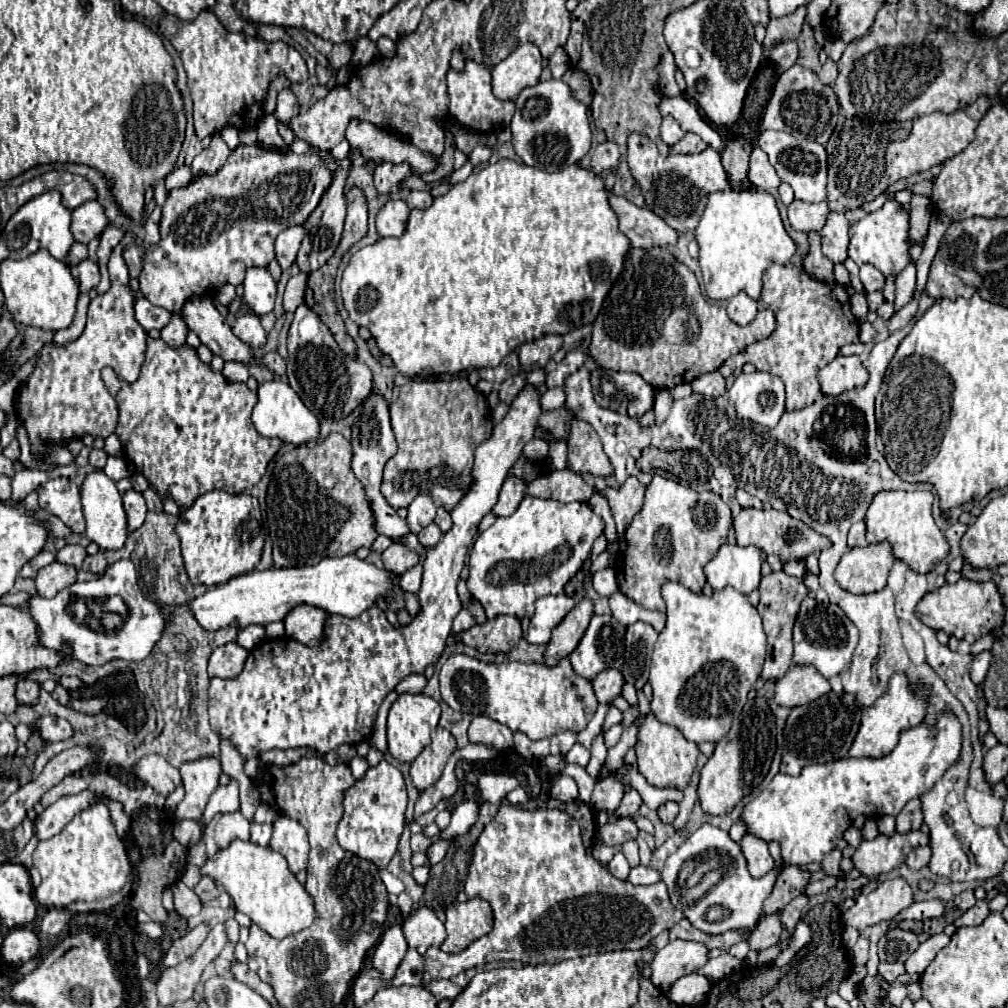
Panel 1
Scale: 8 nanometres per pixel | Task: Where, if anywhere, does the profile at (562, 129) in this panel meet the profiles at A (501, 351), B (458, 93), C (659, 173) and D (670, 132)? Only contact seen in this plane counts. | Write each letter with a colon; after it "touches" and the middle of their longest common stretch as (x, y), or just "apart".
A: touches (547, 171)
B: touches (514, 112)
C: apart
D: apart

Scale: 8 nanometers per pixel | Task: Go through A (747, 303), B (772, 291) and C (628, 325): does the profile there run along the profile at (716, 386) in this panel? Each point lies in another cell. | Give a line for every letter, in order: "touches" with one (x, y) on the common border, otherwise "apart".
A: apart
B: touches (721, 374)
C: touches (703, 373)

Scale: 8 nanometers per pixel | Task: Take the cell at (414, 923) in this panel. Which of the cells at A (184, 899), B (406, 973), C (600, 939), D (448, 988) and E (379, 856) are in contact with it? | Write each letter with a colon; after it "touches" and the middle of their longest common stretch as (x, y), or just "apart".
A: apart
B: touches (416, 950)
C: touches (428, 947)
D: apart
E: apart

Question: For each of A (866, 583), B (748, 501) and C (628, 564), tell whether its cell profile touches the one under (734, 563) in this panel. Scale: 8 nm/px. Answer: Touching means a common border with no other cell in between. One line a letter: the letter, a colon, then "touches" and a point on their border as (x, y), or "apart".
A: apart
B: apart
C: touches (708, 561)

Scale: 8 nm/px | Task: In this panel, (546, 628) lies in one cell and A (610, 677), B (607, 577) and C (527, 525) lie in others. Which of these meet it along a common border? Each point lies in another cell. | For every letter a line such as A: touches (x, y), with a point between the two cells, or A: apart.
A: apart
B: apart
C: touches (541, 597)

